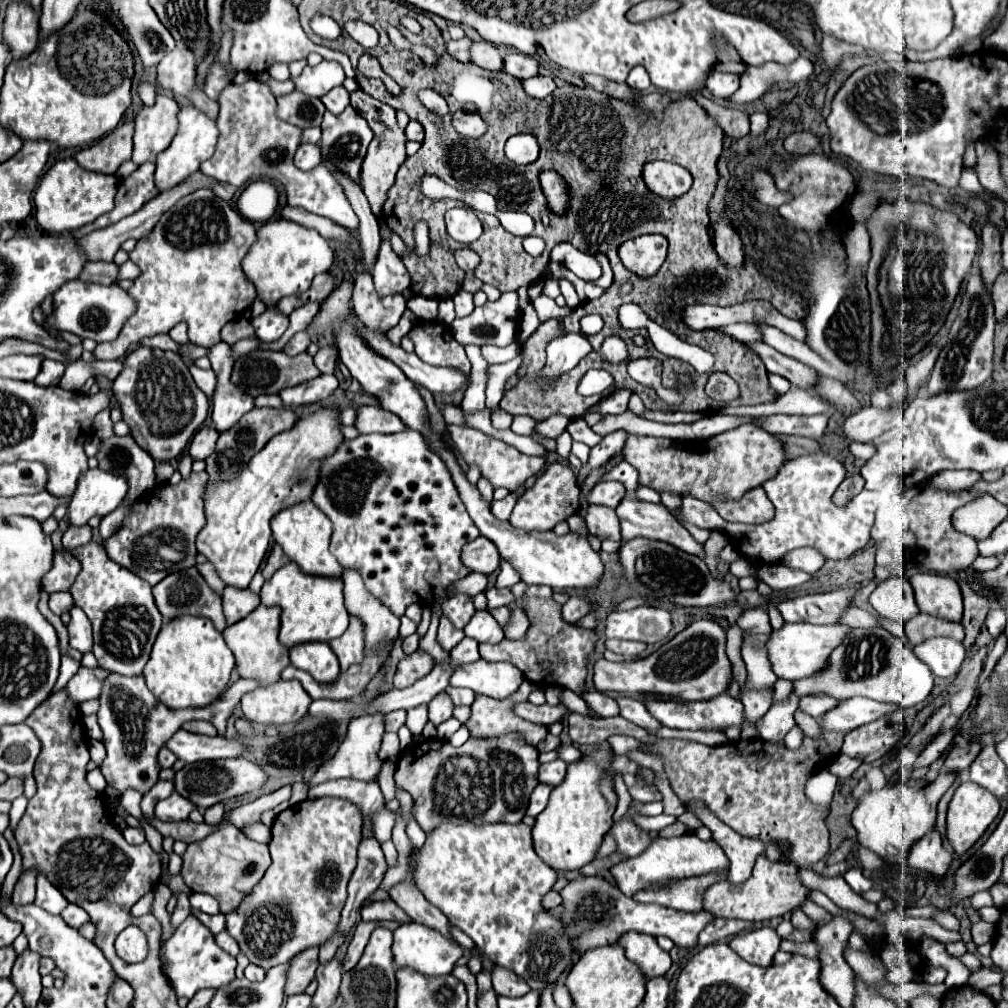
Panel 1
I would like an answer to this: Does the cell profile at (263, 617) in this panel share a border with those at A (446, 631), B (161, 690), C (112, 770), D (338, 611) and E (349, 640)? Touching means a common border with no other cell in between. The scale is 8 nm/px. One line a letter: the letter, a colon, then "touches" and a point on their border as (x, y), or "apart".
A: apart
B: touches (229, 647)
C: touches (251, 679)
D: touches (279, 623)
E: apart

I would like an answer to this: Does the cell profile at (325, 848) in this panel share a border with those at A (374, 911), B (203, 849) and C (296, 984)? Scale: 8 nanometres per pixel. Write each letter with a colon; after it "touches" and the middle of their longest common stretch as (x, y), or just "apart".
A: apart
B: touches (254, 886)
C: touches (301, 951)

